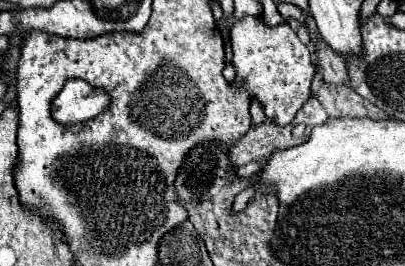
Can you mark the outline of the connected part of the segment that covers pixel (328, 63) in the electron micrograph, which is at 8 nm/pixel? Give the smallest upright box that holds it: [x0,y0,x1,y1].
[317,37,347,83]

